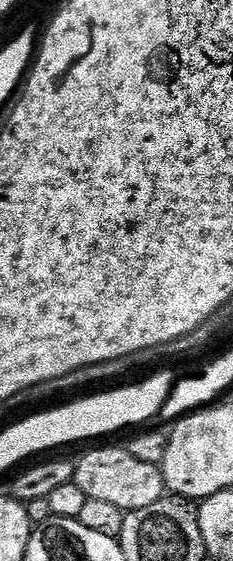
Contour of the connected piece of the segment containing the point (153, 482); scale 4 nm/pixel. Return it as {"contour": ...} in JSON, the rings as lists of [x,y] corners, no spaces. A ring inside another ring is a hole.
{"contour":[[[128,448],[93,449],[85,453],[81,461],[76,462],[75,484],[81,488],[83,495],[89,499],[100,499],[126,511],[151,507],[151,503],[159,503],[166,496],[165,474],[160,468],[151,463],[142,463],[129,453]]]}

